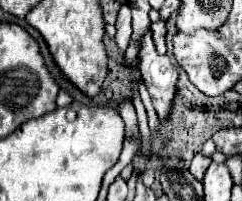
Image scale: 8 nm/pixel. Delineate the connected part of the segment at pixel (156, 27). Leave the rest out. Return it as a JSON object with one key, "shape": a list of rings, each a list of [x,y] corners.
{"shape":[[[153,22],[151,24],[151,34],[153,34],[153,40],[155,40],[155,46],[157,46],[157,52],[159,54],[165,54],[165,22]]]}

